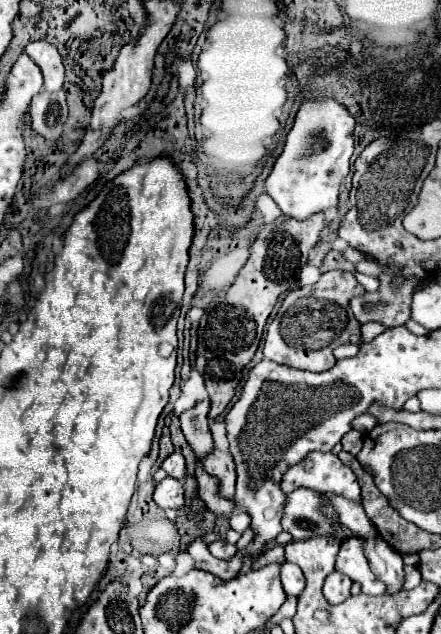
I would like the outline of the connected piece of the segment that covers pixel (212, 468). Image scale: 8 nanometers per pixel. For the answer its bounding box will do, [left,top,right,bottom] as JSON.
[204,448,236,498]

